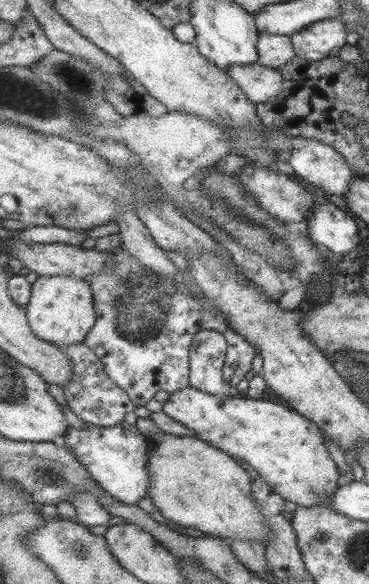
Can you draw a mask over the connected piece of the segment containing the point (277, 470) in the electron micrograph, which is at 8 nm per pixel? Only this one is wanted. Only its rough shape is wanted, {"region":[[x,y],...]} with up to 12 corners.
{"region":[[188,386],[162,411],[297,506],[340,487],[294,408]]}

